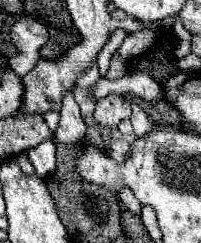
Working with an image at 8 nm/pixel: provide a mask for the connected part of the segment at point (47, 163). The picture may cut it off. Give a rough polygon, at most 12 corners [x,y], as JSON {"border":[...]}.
{"border":[[55,137],[25,151],[39,177],[55,171]]}

